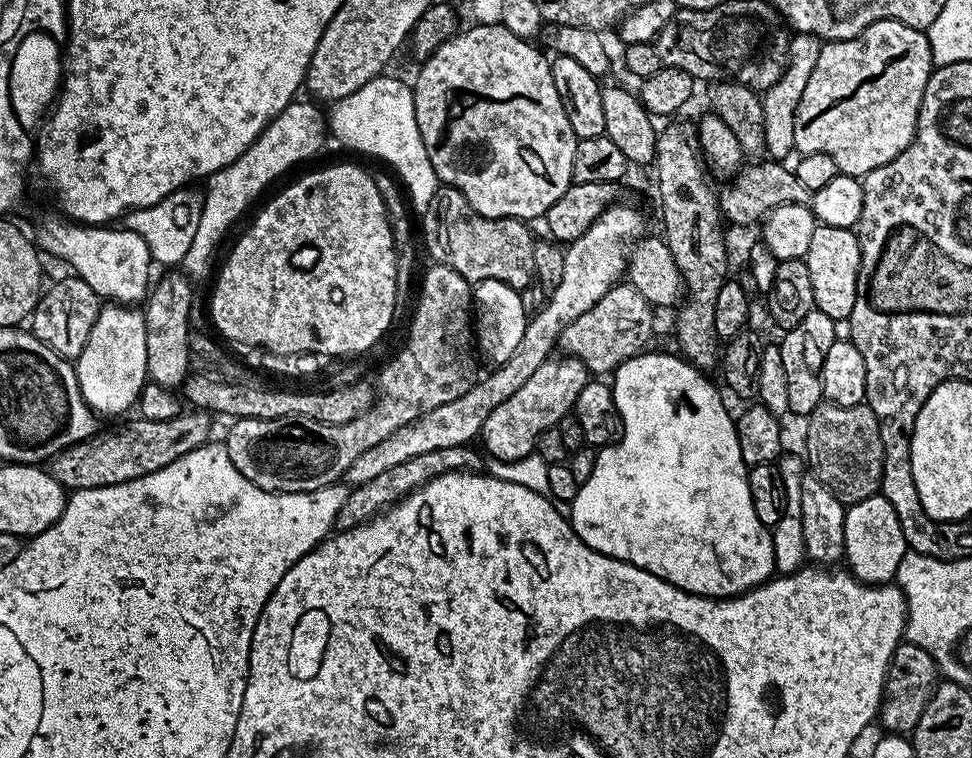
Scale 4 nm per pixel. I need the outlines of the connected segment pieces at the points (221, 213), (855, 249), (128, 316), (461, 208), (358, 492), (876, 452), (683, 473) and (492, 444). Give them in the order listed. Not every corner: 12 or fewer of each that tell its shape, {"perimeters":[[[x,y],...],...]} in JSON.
{"perimeters":[[[295,100],[205,183],[181,269],[206,275],[232,224],[328,138],[325,113]],[[820,224],[804,261],[817,310],[854,310],[860,273],[855,231]],[[136,306],[101,307],[74,361],[93,412],[120,416],[148,380]],[[437,187],[422,210],[437,264],[523,290],[536,240]],[[463,444],[429,450],[349,491],[335,527],[362,526],[447,472],[481,471]],[[821,402],[806,464],[845,506],[877,495],[882,434],[867,402]],[[683,356],[611,373],[570,501],[595,552],[696,596],[773,579],[733,413]],[[549,358],[490,418],[489,457],[535,453],[575,409],[588,367]]]}

